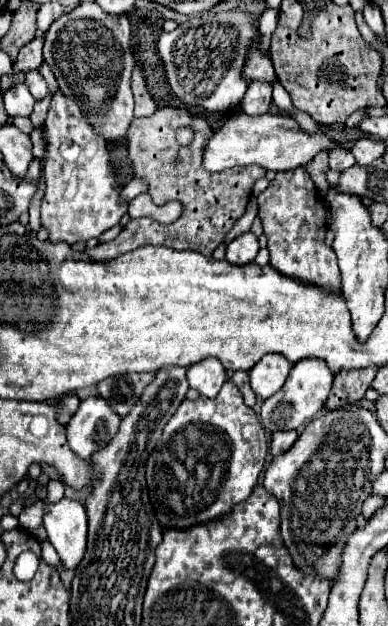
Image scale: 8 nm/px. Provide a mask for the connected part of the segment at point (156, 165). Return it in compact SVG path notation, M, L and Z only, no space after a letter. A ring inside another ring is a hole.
M157 108L153 116L133 118L127 140L129 140L129 158L133 162L135 176L145 178L149 182L149 196L153 204L161 206L171 200L179 200L183 204L181 216L173 224L159 224L153 218L137 218L129 220L129 224L121 230L121 234L107 242L97 244L95 248L87 248L87 254L93 260L109 260L119 256L121 252L135 250L143 244L163 244L179 250L195 250L203 256L211 256L213 250L223 244L227 232L239 220L249 204L251 188L255 180L263 178L267 170L261 166L235 166L223 172L207 172L201 164L203 148L207 140L213 136L213 128L203 116L191 116L187 108ZM179 126L191 126L195 130L195 138L189 146L179 146L175 140L175 132Z

